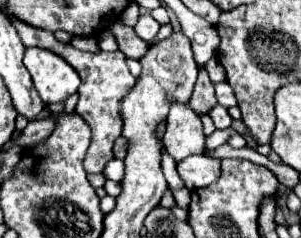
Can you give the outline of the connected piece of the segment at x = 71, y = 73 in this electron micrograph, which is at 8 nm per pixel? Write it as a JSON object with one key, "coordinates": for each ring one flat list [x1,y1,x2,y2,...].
{"coordinates":[[33,47,25,51,23,63,29,69,33,85,45,105,63,103,69,95,77,93,81,79,77,71,59,55]]}

